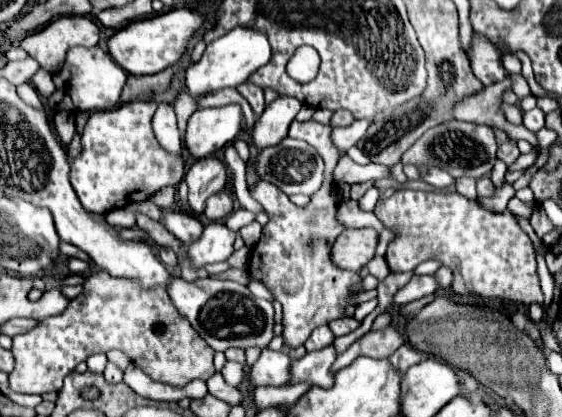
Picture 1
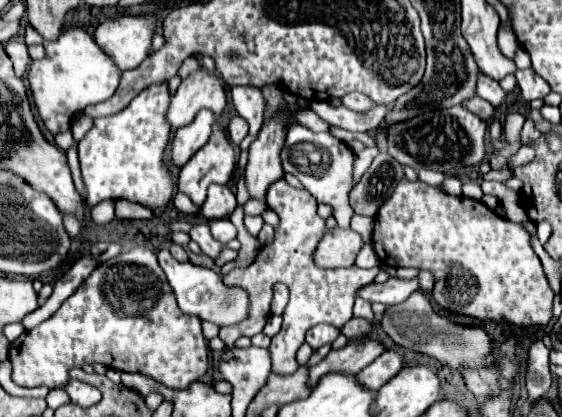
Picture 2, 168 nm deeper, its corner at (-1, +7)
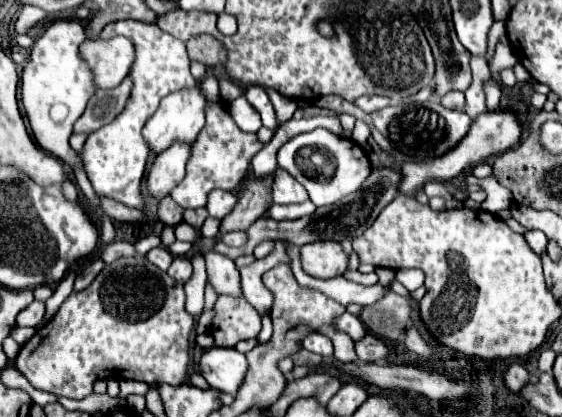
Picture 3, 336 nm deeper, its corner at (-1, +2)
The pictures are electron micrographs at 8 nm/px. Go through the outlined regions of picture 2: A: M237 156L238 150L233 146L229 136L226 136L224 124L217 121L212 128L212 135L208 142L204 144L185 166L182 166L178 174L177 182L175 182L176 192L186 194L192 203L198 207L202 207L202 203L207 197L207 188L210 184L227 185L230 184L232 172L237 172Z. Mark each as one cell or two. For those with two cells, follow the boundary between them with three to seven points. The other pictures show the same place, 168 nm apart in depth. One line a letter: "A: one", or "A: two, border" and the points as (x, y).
A: one

